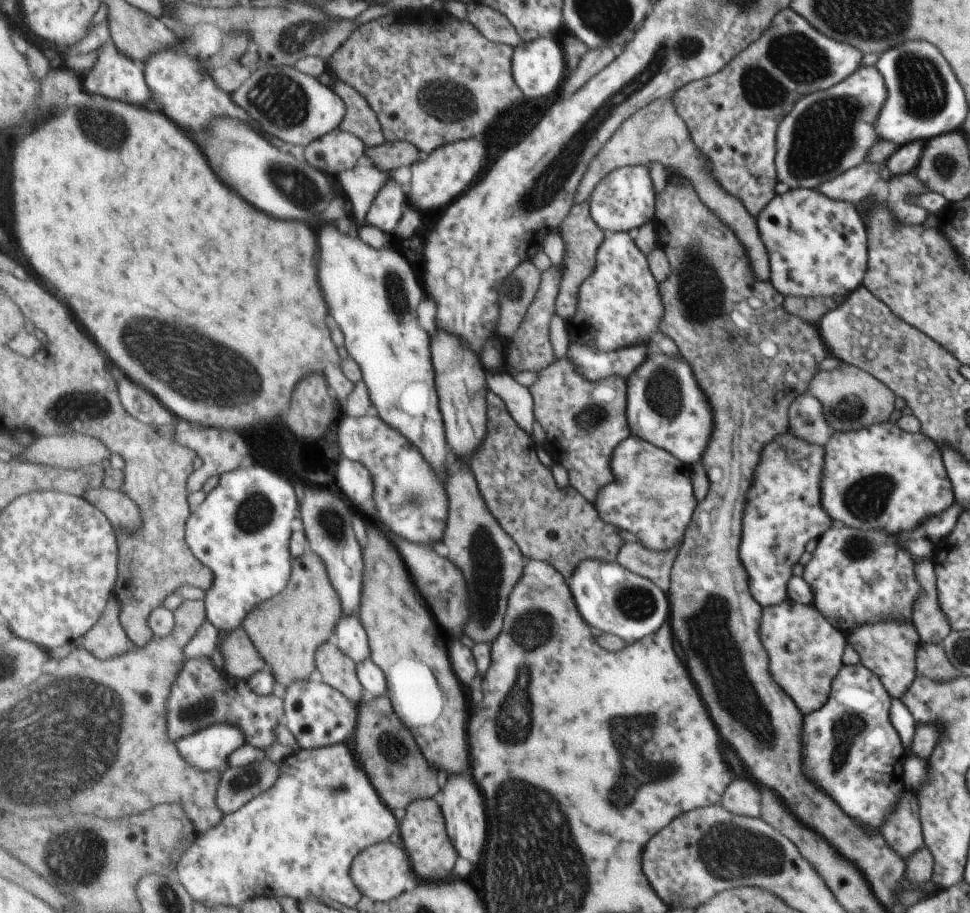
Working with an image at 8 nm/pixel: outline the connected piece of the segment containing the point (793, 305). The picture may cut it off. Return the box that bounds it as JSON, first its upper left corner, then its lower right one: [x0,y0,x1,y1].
[783,296,845,324]

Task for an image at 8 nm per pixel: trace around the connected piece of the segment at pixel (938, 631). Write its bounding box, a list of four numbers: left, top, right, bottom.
[910,559,950,644]

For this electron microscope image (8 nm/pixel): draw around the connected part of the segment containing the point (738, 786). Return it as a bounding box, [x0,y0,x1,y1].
[719,775,759,817]

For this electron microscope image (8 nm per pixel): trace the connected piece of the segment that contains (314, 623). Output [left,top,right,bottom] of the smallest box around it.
[242,550,343,690]

